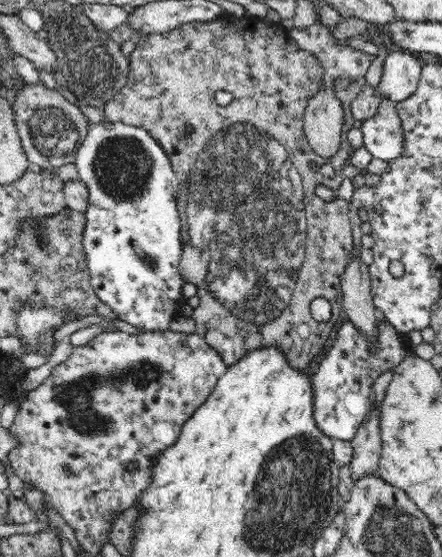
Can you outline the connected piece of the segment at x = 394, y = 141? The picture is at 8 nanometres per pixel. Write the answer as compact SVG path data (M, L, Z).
M381 95L378 113L366 120L360 127L363 137L363 147L374 158L390 161L402 154L404 133L402 133L401 118L396 111L396 103Z

